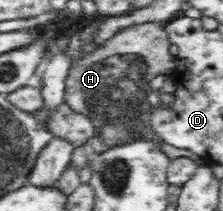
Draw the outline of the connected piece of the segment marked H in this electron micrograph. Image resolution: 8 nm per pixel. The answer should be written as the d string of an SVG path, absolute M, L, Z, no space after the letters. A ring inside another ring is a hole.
M157 22L127 26L99 45L70 67L65 80L65 103L93 122L98 138L108 148L143 140L157 144L159 152L171 161L182 157L199 161L194 153L164 142L151 125L150 81L159 74L171 73L176 61L170 55L171 42L166 29Z

